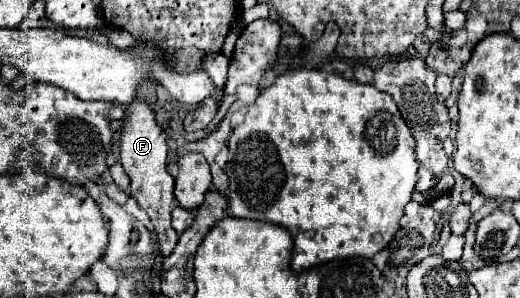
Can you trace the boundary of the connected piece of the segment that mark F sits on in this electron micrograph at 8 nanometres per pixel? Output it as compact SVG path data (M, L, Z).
M135 99L135 103L127 105L127 117L123 117L123 123L125 123L125 129L119 139L119 147L121 147L119 163L123 165L125 173L131 179L129 195L149 215L155 235L157 235L161 257L167 259L173 253L173 249L179 241L179 235L171 227L171 203L173 203L173 181L175 179L167 173L165 133L157 127L151 107L147 103L139 103L137 99Z

